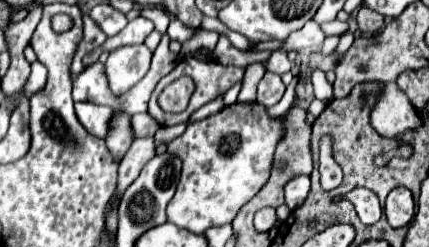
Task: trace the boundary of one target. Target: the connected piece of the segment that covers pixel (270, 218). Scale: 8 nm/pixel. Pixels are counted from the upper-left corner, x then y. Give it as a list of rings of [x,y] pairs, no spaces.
[[[271,207],[261,209],[255,215],[255,229],[257,231],[271,231],[275,225],[277,225],[277,215],[275,215],[275,209],[271,209]]]

